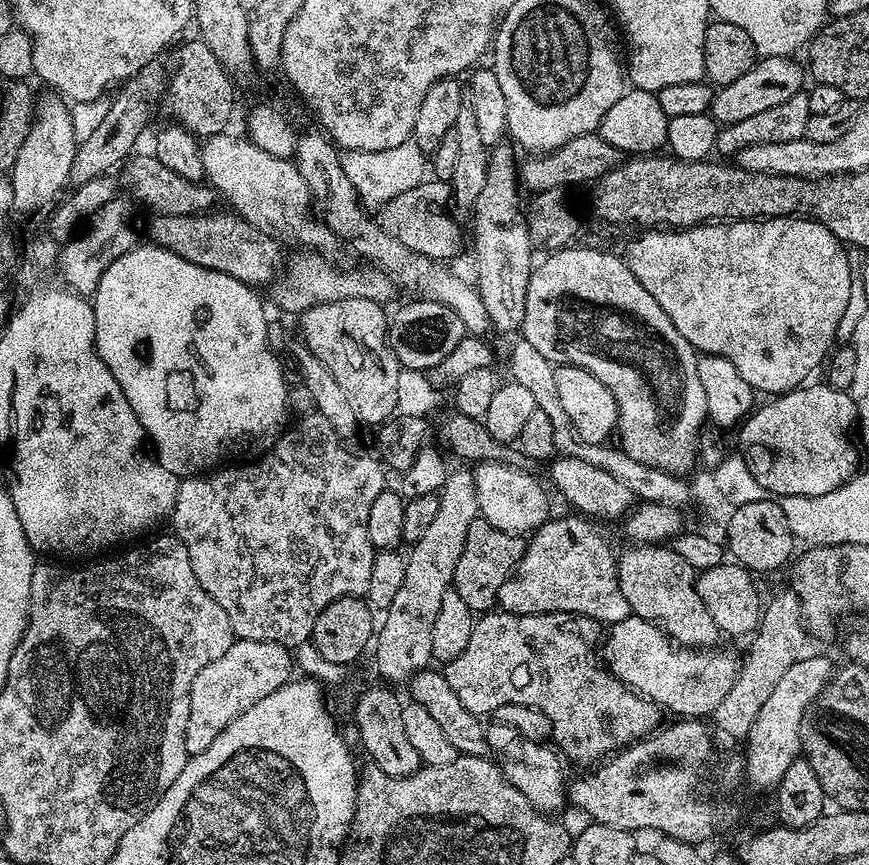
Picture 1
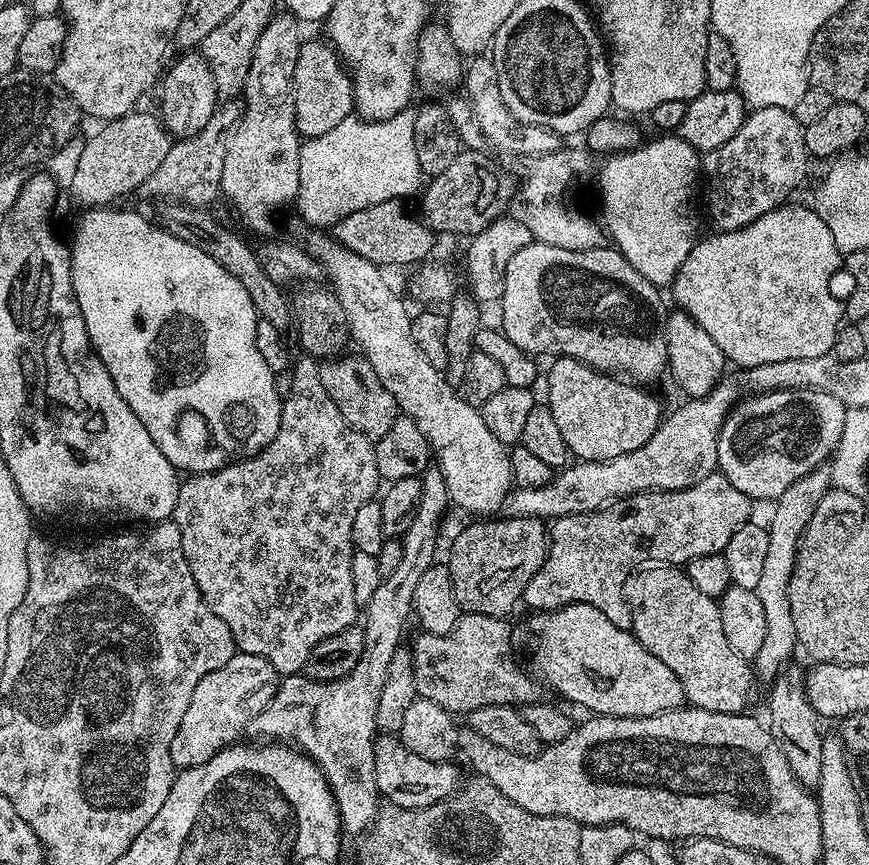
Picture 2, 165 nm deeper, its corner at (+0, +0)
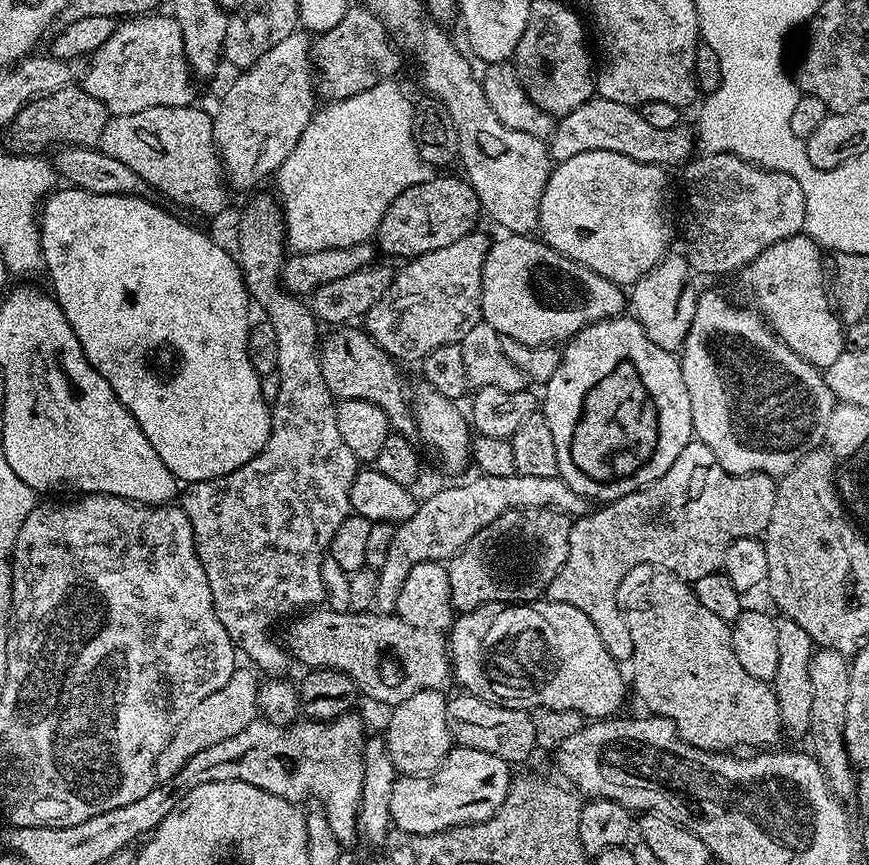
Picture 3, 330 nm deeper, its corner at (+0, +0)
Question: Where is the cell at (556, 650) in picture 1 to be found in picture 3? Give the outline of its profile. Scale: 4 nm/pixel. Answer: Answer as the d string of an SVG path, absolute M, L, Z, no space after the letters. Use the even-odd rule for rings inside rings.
M316 606L289 619L287 624L288 633L282 636L282 643L293 661L301 660L308 670L333 668L351 676L363 695L365 692L380 704L395 706L422 690L444 692L447 684L453 683L445 633L418 630L418 626L402 622L395 614Z

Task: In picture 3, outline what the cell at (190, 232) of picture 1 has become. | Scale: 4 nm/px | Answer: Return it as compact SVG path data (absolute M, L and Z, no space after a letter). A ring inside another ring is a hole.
M336 326L328 337L318 344L322 378L337 401L365 400L374 402L388 416L389 425L399 435L409 438L417 435L416 418L410 403L410 392L404 389L404 376L400 373L401 365L387 352L382 351L376 340L360 326Z

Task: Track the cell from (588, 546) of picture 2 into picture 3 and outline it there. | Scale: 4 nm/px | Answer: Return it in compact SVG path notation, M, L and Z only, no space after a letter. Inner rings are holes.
M693 438L686 446L686 450L682 450L682 454L674 462L674 466L670 466L670 470L666 470L666 474L662 474L662 478L658 478L653 484L648 484L644 488L639 488L634 494L626 494L622 498L597 507L600 508L597 512L595 512L595 510L589 511L573 523L572 529L570 530L570 554L566 554L566 562L562 566L562 570L558 570L558 574L550 582L546 593L547 599L557 600L558 602L569 604L578 610L582 610L582 614L586 614L586 618L590 618L590 622L594 622L594 630L598 630L598 635L601 636L606 650L610 650L610 654L613 658L618 662L631 661L634 642L630 642L626 618L616 601L618 586L622 586L626 583L629 579L627 576L630 575L639 564L656 564L652 566L663 566L667 571L673 572L678 579L687 580L689 582L697 580L698 578L706 578L706 574L710 574L711 572L721 571L726 550L734 541L743 536L759 537L761 533L763 533L764 527L770 522L770 510L774 510L776 486L777 481L773 479L773 477L767 476L765 472L751 472L745 476L730 475L714 458L710 446L706 446L701 440Z

